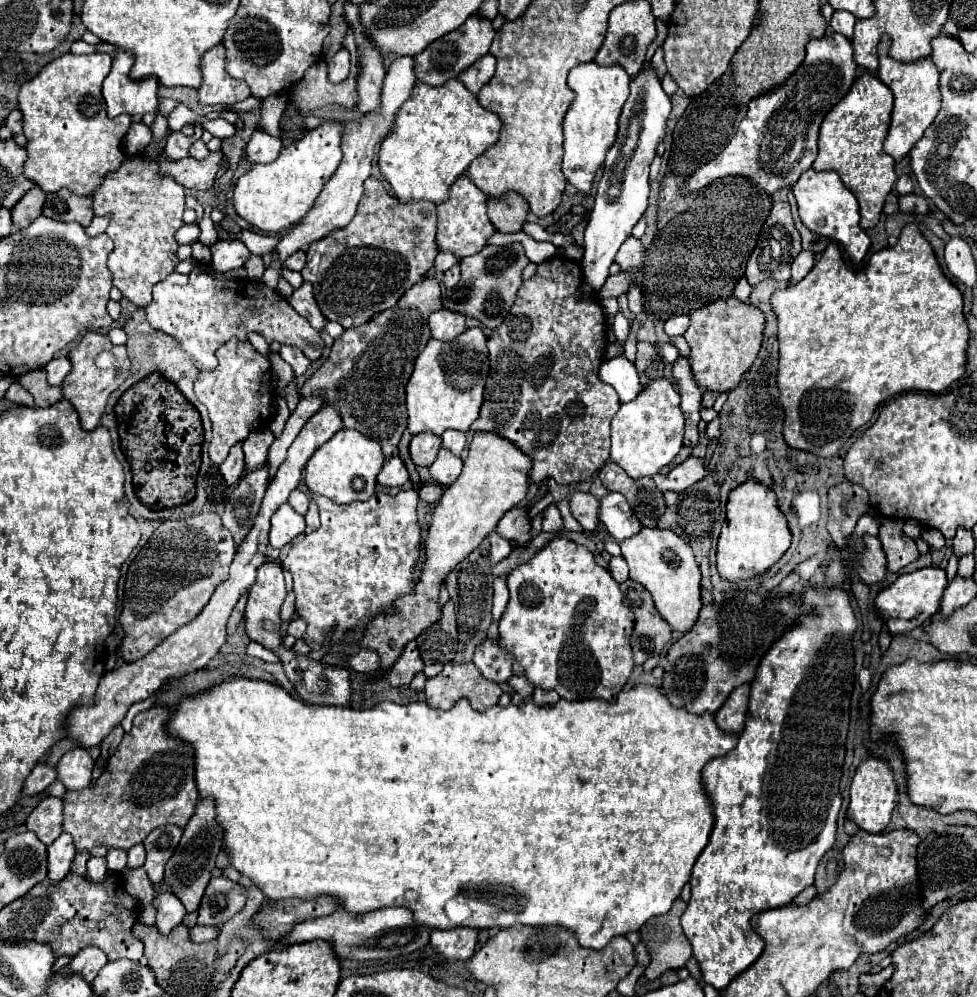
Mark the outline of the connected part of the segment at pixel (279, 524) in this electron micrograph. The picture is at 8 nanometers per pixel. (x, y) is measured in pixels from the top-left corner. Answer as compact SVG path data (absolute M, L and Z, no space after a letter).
M284 502L272 516L272 528L270 528L270 546L282 548L296 536L300 536L306 528L304 516L298 514L288 502Z

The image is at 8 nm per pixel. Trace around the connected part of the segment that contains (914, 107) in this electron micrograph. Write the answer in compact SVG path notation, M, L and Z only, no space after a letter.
M884 36L882 42L878 44L878 58L880 58L880 68L878 68L878 78L892 90L894 94L894 112L892 112L892 122L888 136L884 140L884 150L890 154L896 162L900 162L912 146L922 138L924 130L934 122L938 110L940 110L940 92L938 92L938 70L934 68L934 62L930 58L920 60L920 62L894 62L888 54L890 48L890 38Z

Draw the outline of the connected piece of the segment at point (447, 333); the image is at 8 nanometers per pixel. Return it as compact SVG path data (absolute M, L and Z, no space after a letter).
M436 310L430 318L428 318L432 336L436 340L454 340L456 336L460 336L466 330L466 318L458 312L452 310Z

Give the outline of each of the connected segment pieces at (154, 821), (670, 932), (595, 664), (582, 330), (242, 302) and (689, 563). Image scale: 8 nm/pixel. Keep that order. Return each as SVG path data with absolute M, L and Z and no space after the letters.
M162 704L134 718L134 726L124 734L114 756L108 760L104 774L94 788L70 790L64 796L64 832L72 834L78 852L92 850L98 844L128 850L144 842L148 832L158 826L186 826L200 798L194 778L194 748L168 734L166 722L172 710Z
M676 900L670 912L650 918L640 928L640 938L650 950L651 961L645 970L645 978L654 980L666 970L680 970L692 958L692 946L682 932L680 916L686 910L684 900Z
M554 538L546 548L536 552L536 556L532 560L524 562L516 570L512 570L512 574L508 576L508 590L510 590L510 602L508 602L508 606L506 606L506 610L500 618L500 640L502 640L502 646L508 652L514 652L514 658L524 666L526 678L534 686L540 686L540 688L546 688L546 690L556 690L560 694L560 698L564 698L564 700L600 698L600 700L612 702L618 696L618 692L622 690L622 686L626 684L626 680L630 678L632 668L634 668L632 648L630 648L630 632L632 632L632 626L634 626L634 616L622 602L622 592L620 592L618 582L608 574L606 568L602 568L594 562L592 552L588 552L584 546L578 546L578 544L574 544L566 538Z
M554 256L538 264L536 274L522 282L514 306L506 320L492 330L486 346L490 372L484 388L484 402L472 432L494 432L510 440L518 450L532 458L532 468L540 468L540 480L552 476L558 484L590 480L610 458L610 420L620 408L612 386L596 376L598 364L606 352L606 318L594 300L578 300L582 270L576 260Z
M192 270L190 274L170 274L160 280L154 286L154 300L146 306L146 316L154 328L174 336L182 348L194 356L198 370L214 368L218 344L224 344L230 336L246 340L246 334L252 330L262 334L268 342L276 340L300 348L310 360L318 360L324 350L320 332L290 308L276 290L252 280L216 280L200 270Z
M642 528L636 536L624 540L620 546L624 560L630 566L630 578L638 580L642 586L650 590L656 610L664 616L672 630L678 630L682 634L688 632L696 624L698 612L702 608L700 568L694 560L692 548L672 530L656 528Z

